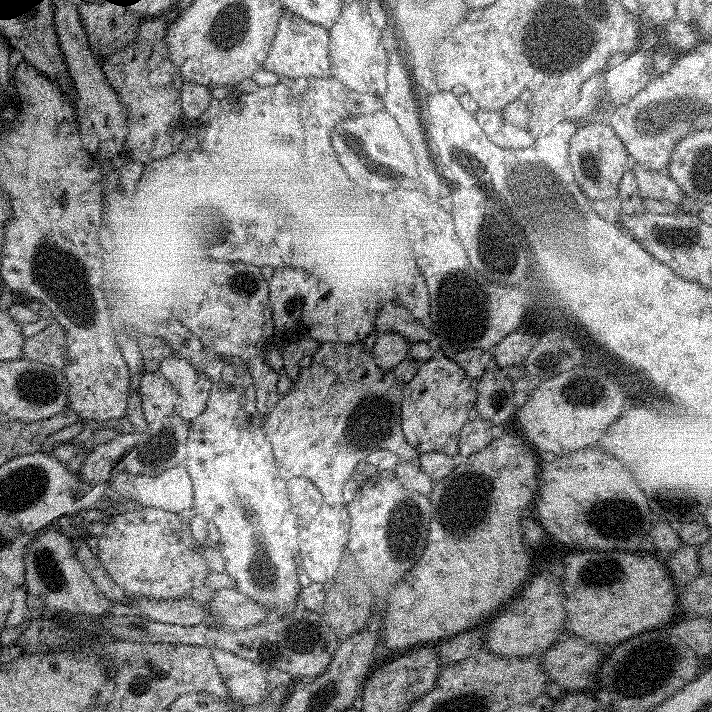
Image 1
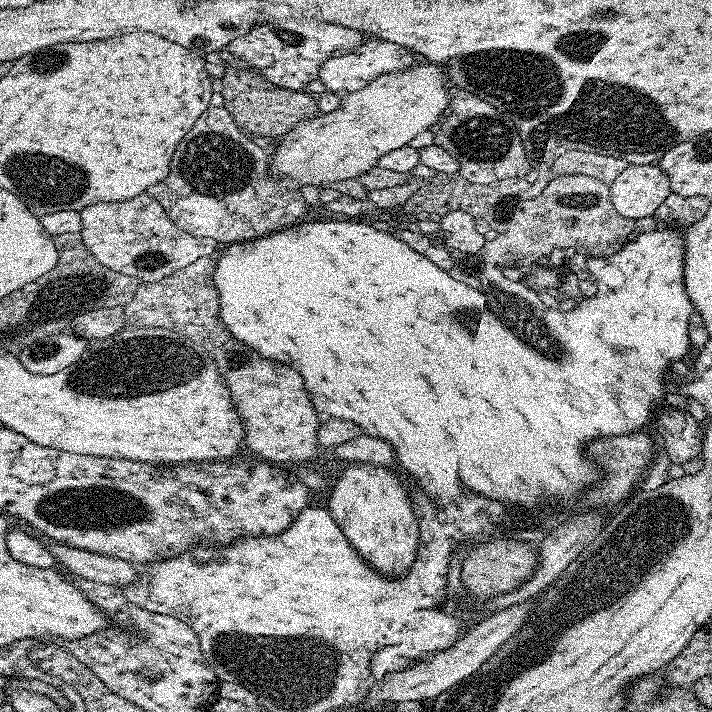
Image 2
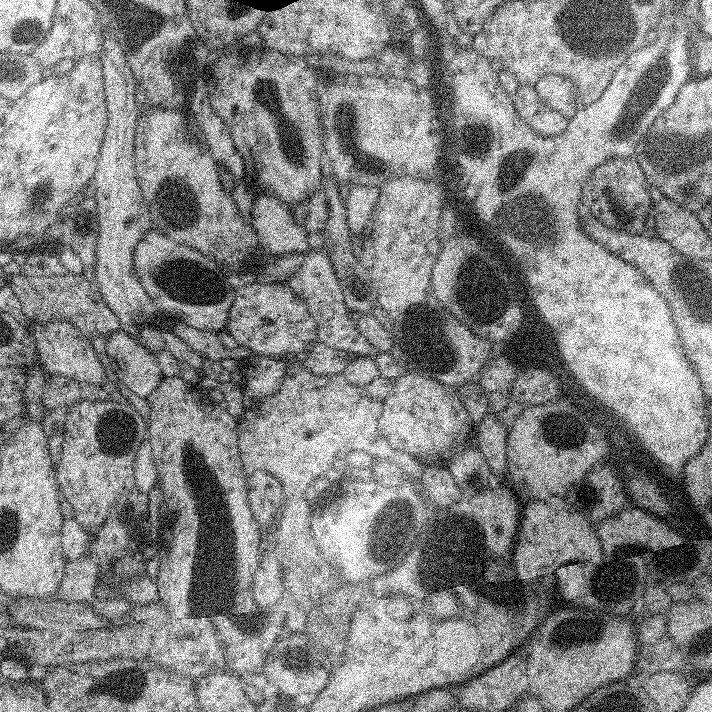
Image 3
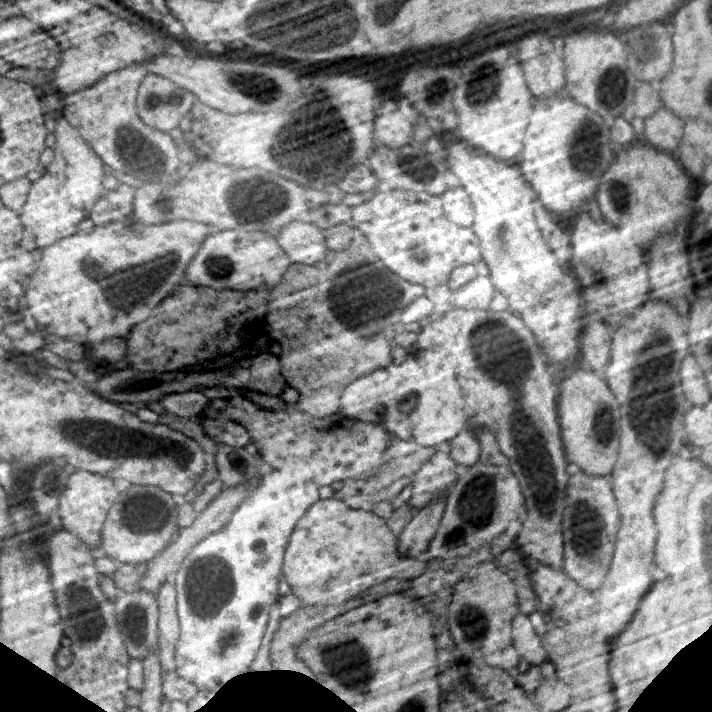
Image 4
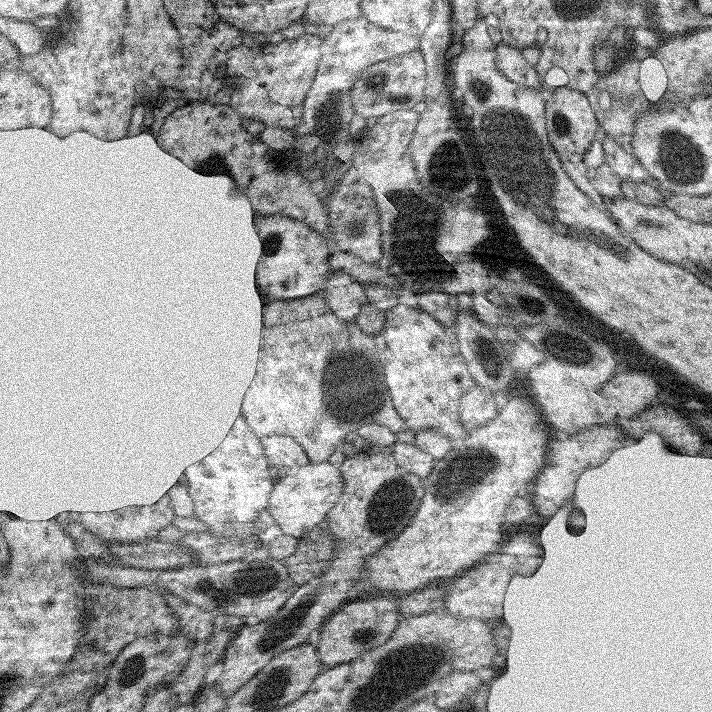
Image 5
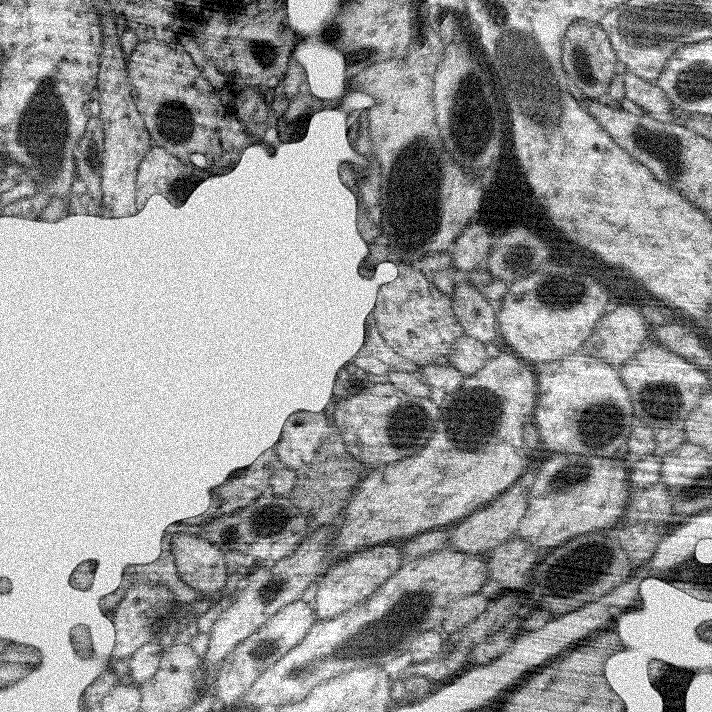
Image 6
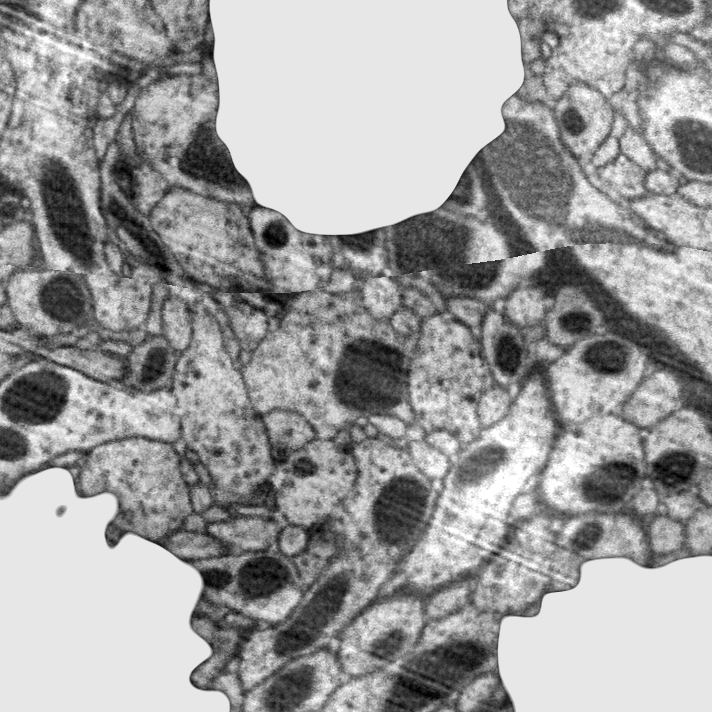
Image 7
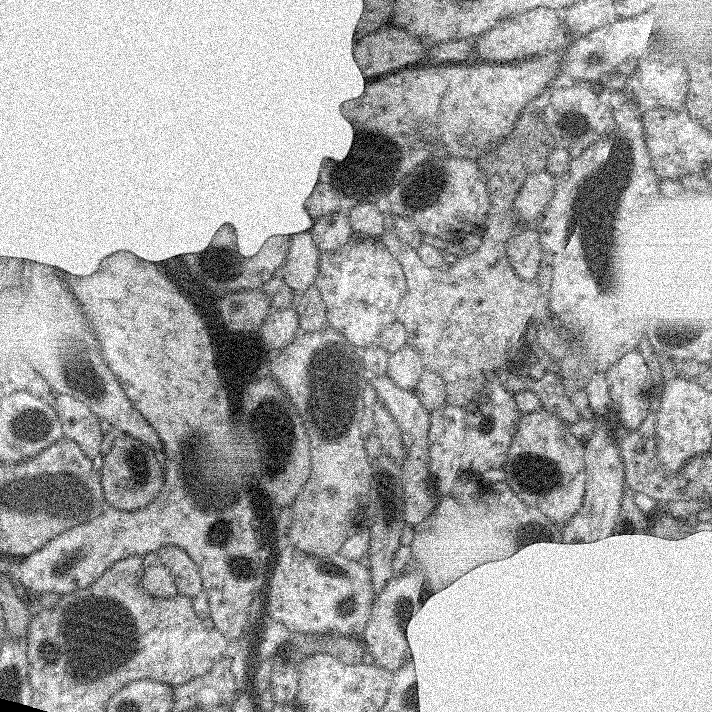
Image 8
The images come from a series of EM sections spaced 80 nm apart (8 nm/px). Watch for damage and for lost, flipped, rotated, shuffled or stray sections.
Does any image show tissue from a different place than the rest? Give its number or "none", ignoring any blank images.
2

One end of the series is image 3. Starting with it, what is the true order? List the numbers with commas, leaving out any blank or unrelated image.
3, 8, 6, 1, 5, 7, 4

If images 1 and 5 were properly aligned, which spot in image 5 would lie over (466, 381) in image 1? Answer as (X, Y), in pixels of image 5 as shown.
(442, 338)

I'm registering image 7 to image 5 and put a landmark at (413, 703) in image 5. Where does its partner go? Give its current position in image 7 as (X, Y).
(432, 711)

